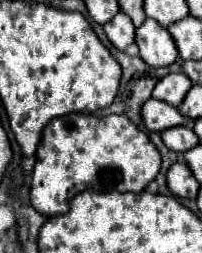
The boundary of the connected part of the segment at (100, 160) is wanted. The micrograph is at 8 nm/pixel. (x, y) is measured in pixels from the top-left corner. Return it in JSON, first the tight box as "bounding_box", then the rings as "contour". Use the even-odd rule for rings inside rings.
{"bounding_box":[31,114,161,216],"contour":[[[67,114],[51,120],[45,130],[41,144],[35,152],[35,168],[31,172],[31,204],[37,212],[45,216],[57,216],[69,212],[69,202],[83,190],[91,188],[95,192],[141,192],[155,180],[161,170],[161,154],[149,136],[139,130],[127,116],[95,116],[95,114]]]}

